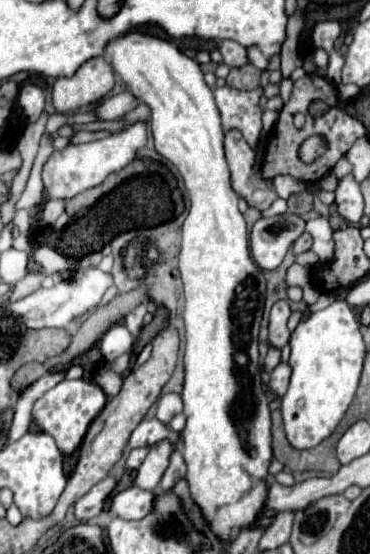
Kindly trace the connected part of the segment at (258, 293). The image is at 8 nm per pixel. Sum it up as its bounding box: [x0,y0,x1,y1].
[106,31,272,537]

